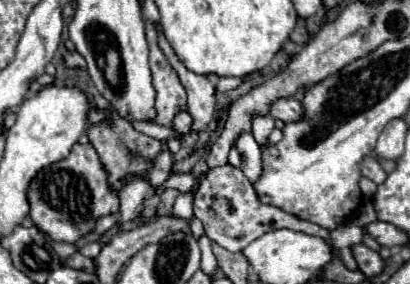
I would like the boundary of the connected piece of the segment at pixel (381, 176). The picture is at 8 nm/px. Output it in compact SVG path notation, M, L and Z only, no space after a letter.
M370 155L362 159L362 167L360 169L362 169L362 175L368 177L368 179L372 179L374 183L382 183L386 179L386 173L380 169L378 161L374 157L370 157Z

